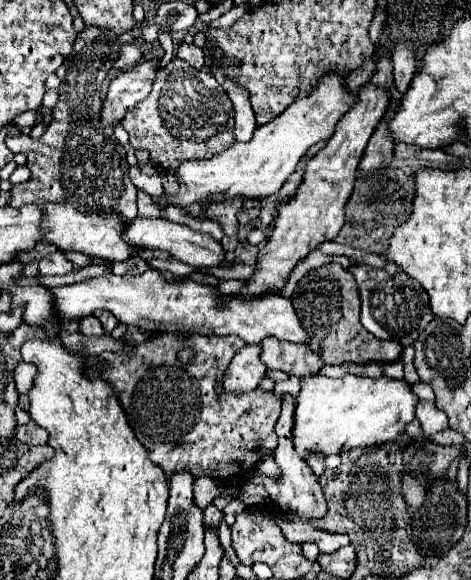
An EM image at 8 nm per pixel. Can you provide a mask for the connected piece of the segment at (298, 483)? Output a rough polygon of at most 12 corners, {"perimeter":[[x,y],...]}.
{"perimeter":[[283,395],[275,461],[281,479],[261,473],[275,505],[301,521],[327,513],[317,477],[297,455],[291,431],[295,397]]}

